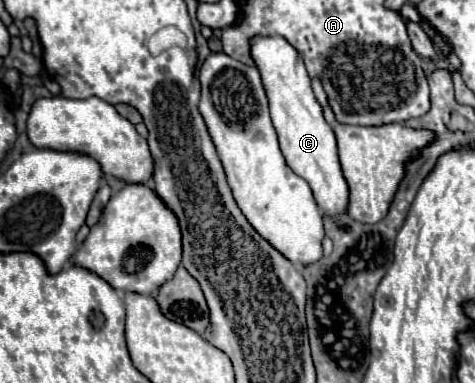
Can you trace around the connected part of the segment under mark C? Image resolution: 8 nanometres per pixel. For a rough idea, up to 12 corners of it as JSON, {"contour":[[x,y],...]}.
{"contour":[[283,36],[251,54],[289,168],[341,218],[349,186],[301,56]]}

